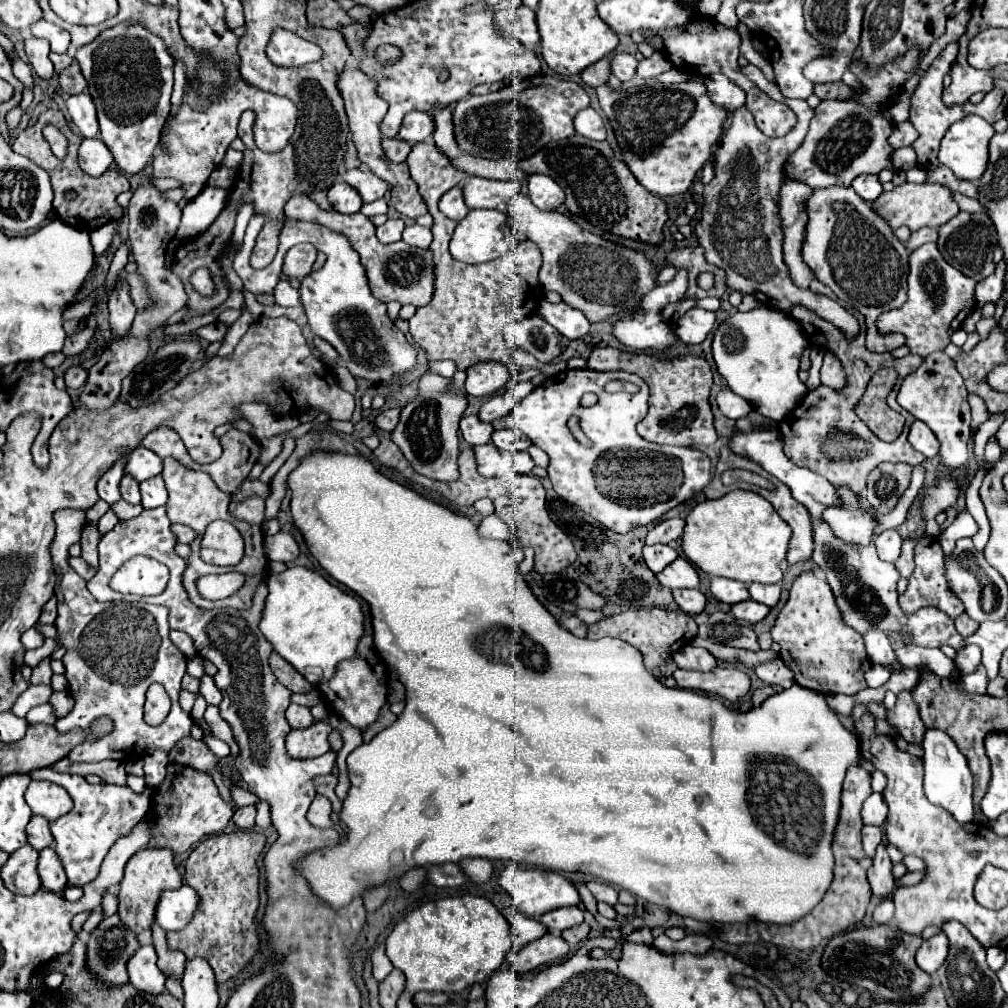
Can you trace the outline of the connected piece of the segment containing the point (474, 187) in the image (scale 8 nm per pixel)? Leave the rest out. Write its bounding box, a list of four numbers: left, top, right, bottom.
[463,177,519,213]

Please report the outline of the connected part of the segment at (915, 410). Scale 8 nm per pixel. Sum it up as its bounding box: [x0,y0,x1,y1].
[897,351,971,471]

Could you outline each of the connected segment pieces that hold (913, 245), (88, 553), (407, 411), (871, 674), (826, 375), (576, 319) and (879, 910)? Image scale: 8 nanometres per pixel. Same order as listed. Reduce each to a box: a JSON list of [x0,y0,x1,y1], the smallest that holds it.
[[907,227,937,251],[81,525,101,565],[391,371,467,481],[864,665,890,688],[821,353,845,389],[539,299,589,339],[873,899,893,923]]

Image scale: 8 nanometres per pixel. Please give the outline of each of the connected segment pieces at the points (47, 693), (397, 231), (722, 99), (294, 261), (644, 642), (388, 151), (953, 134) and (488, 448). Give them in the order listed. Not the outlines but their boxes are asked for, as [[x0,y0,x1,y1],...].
[[12,685,53,718],[377,219,403,243],[705,73,745,113],[283,243,317,281],[589,609,697,671],[383,139,411,163],[939,115,993,179],[473,443,501,477]]

